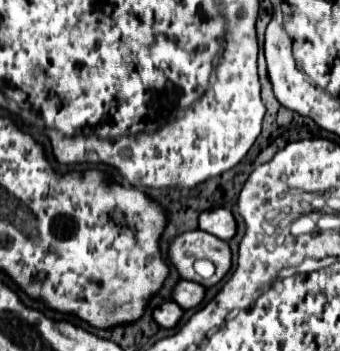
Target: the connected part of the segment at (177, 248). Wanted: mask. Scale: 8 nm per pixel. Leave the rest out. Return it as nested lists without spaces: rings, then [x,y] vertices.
[[[188,231],[178,235],[170,245],[170,259],[176,265],[178,273],[190,281],[202,281],[194,271],[194,261],[210,259],[216,265],[216,273],[210,281],[210,287],[220,283],[232,267],[232,251],[228,243],[204,231]]]

